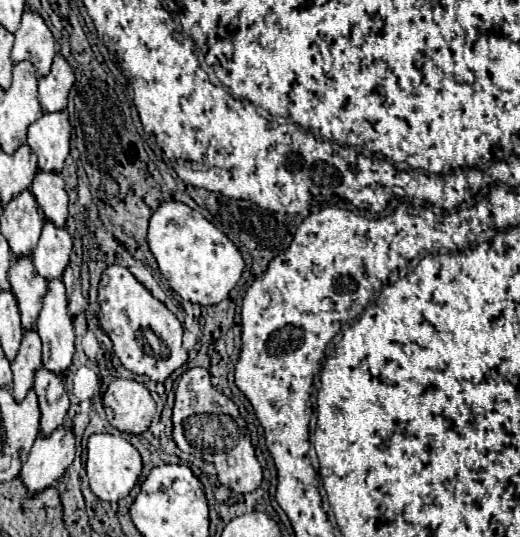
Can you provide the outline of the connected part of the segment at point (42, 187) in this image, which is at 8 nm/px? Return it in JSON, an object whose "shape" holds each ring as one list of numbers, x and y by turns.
{"shape":[[36,172,32,182,32,194,44,212,44,218,56,228,64,228,68,218,68,194,64,192,64,180,54,172]]}

